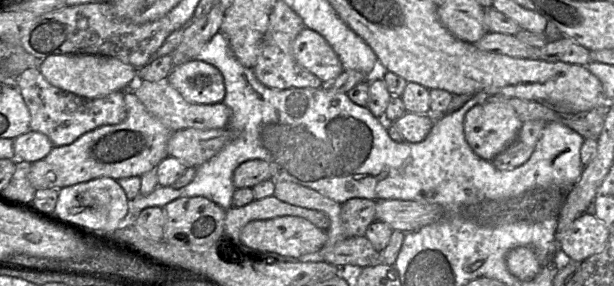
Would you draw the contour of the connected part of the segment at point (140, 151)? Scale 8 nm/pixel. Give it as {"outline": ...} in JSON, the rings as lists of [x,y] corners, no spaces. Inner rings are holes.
{"outline":[[[123,91],[127,111],[123,122],[98,127],[71,144],[54,146],[45,158],[31,163],[29,181],[35,190],[61,189],[100,177],[118,180],[141,176],[168,156],[167,142],[172,131],[148,112],[133,91]]]}

